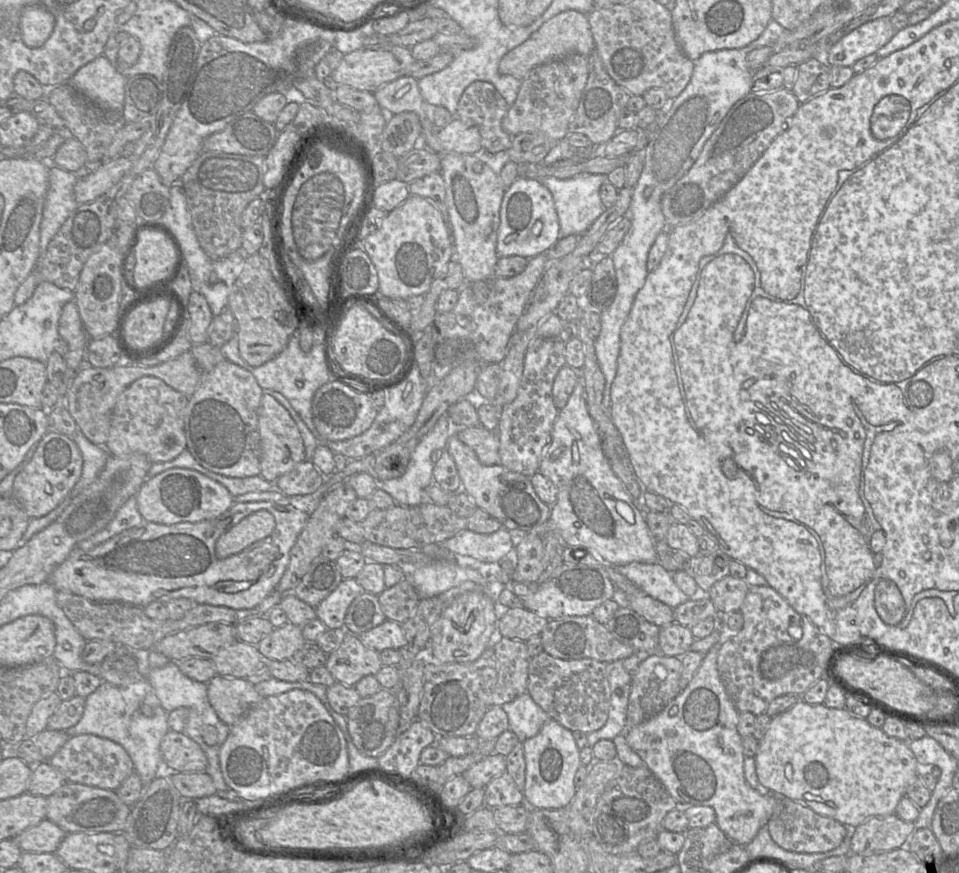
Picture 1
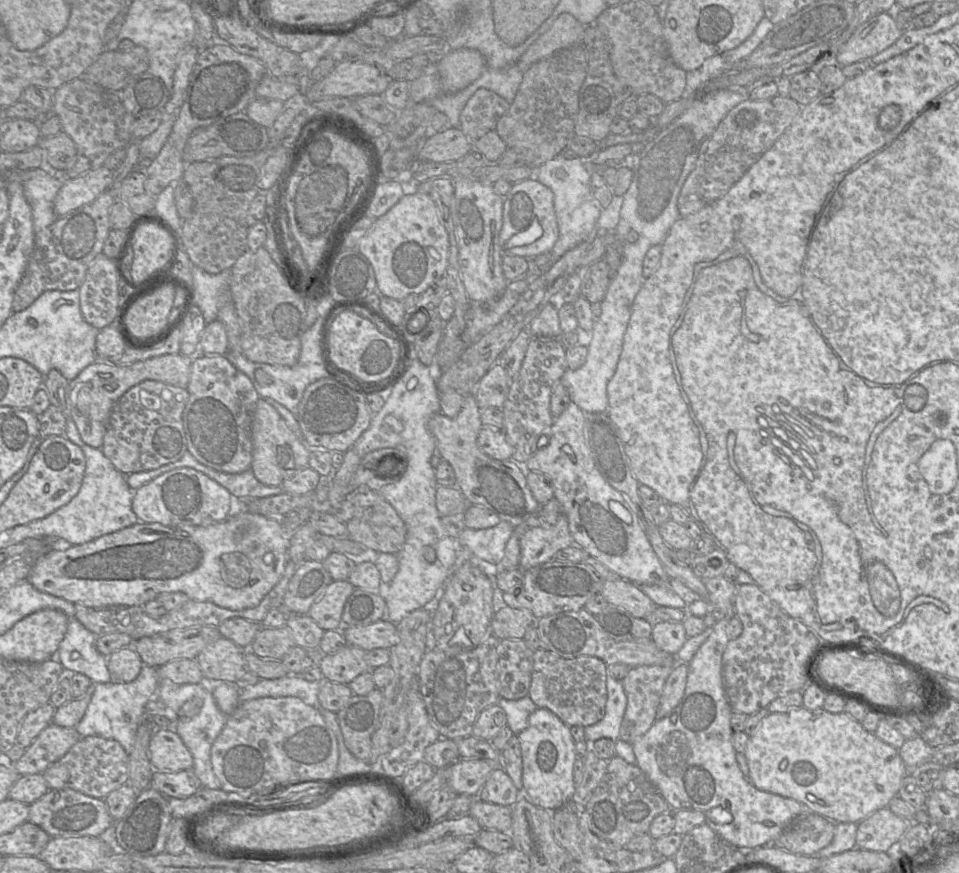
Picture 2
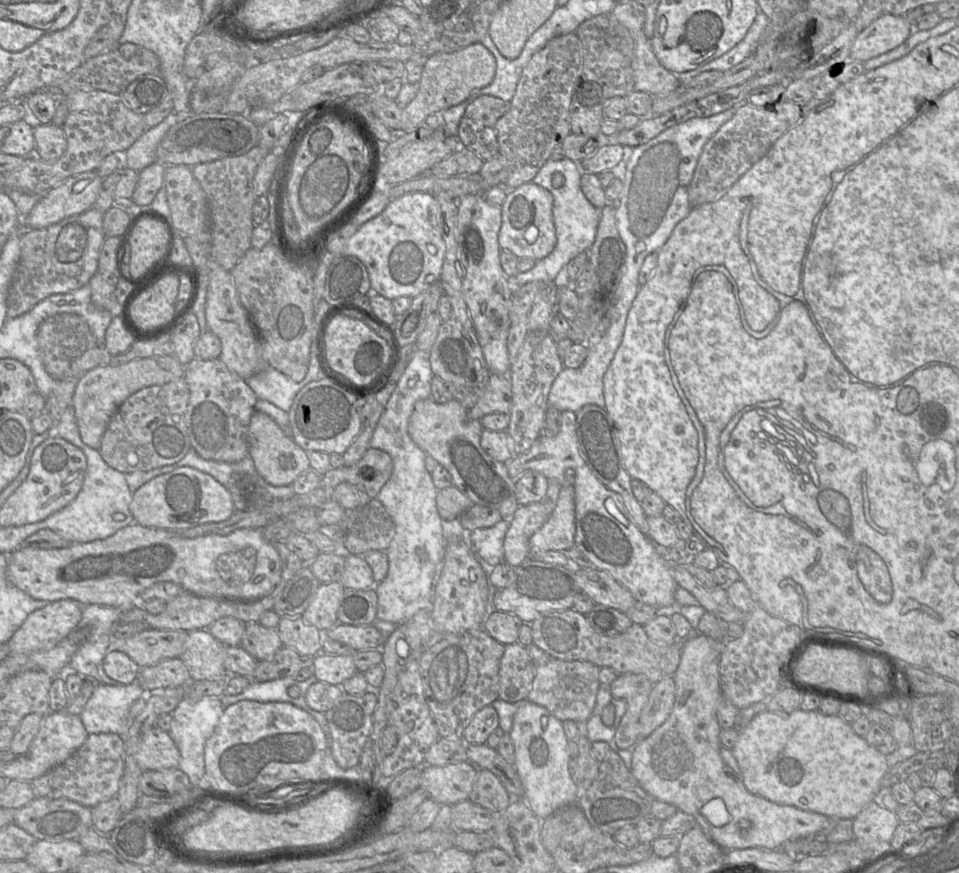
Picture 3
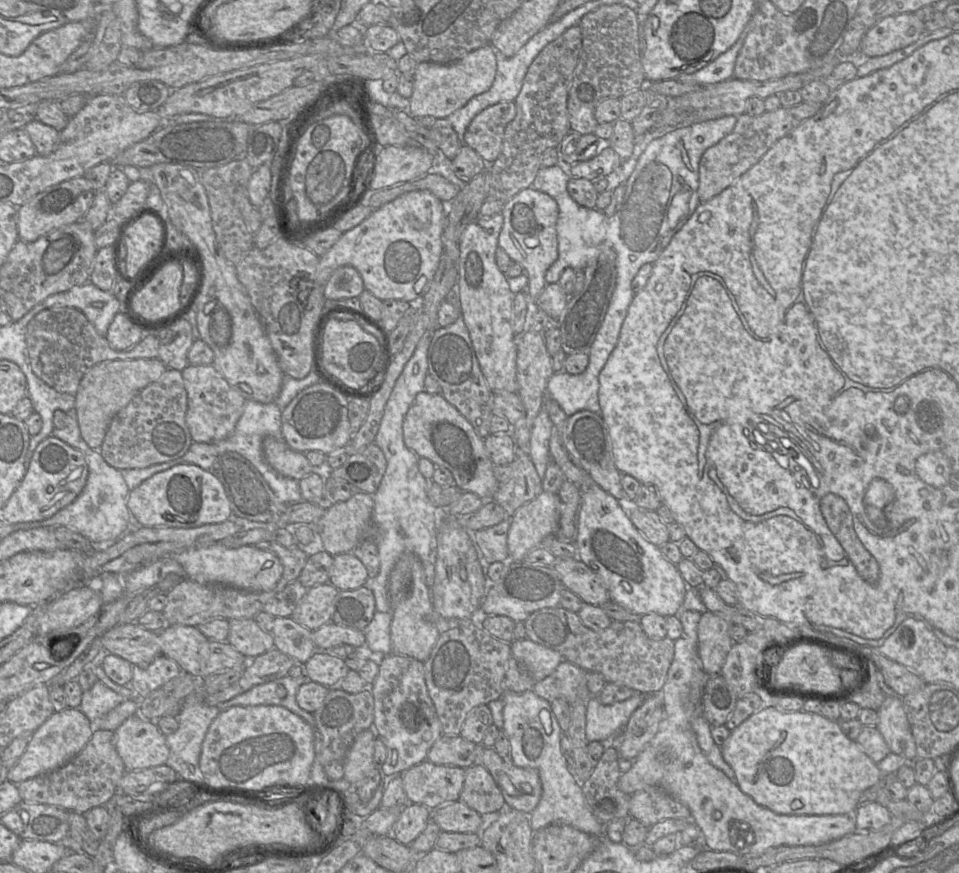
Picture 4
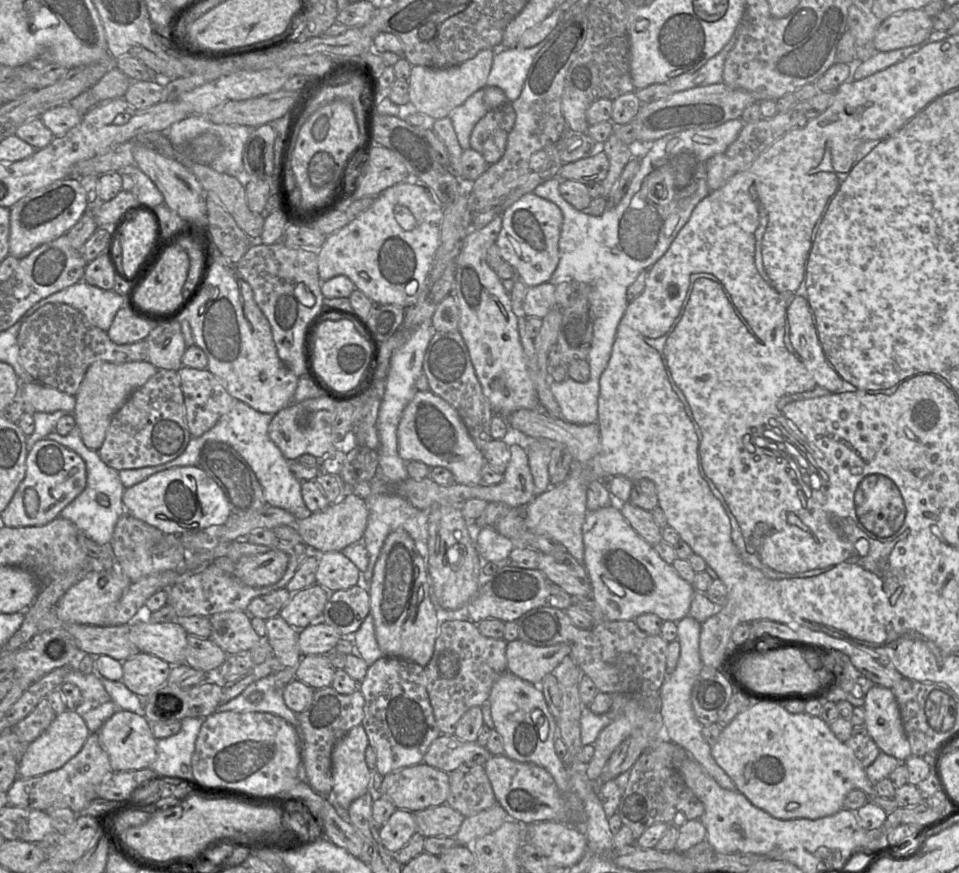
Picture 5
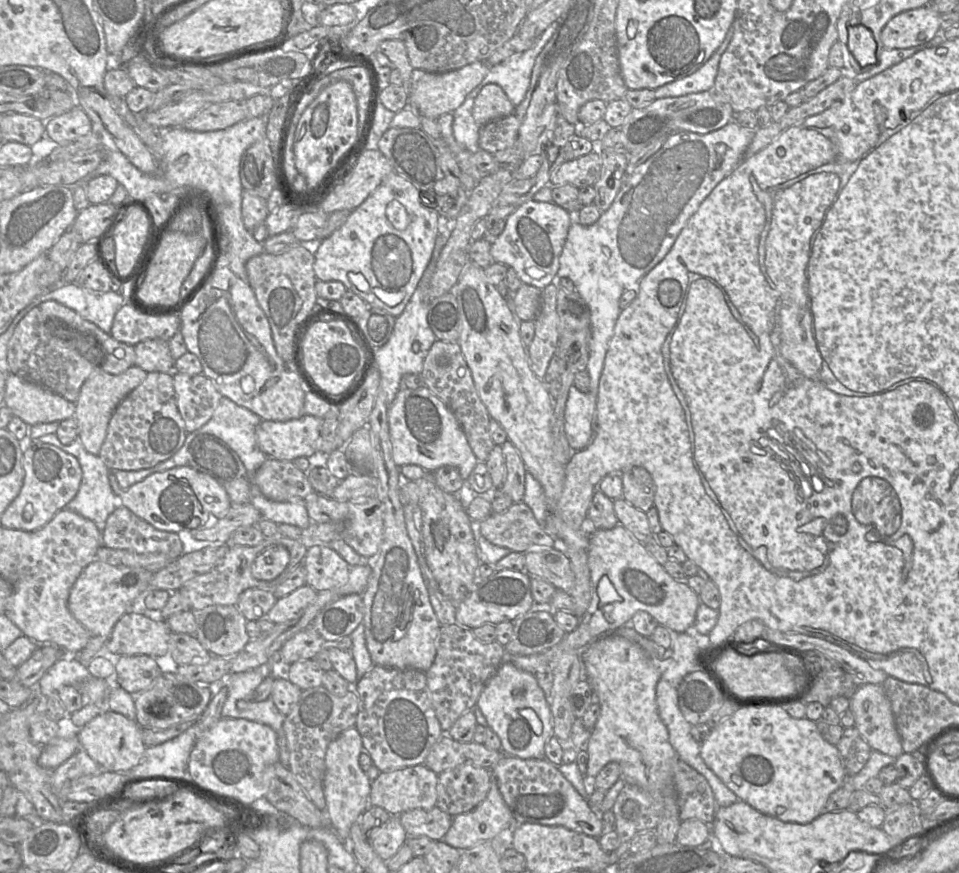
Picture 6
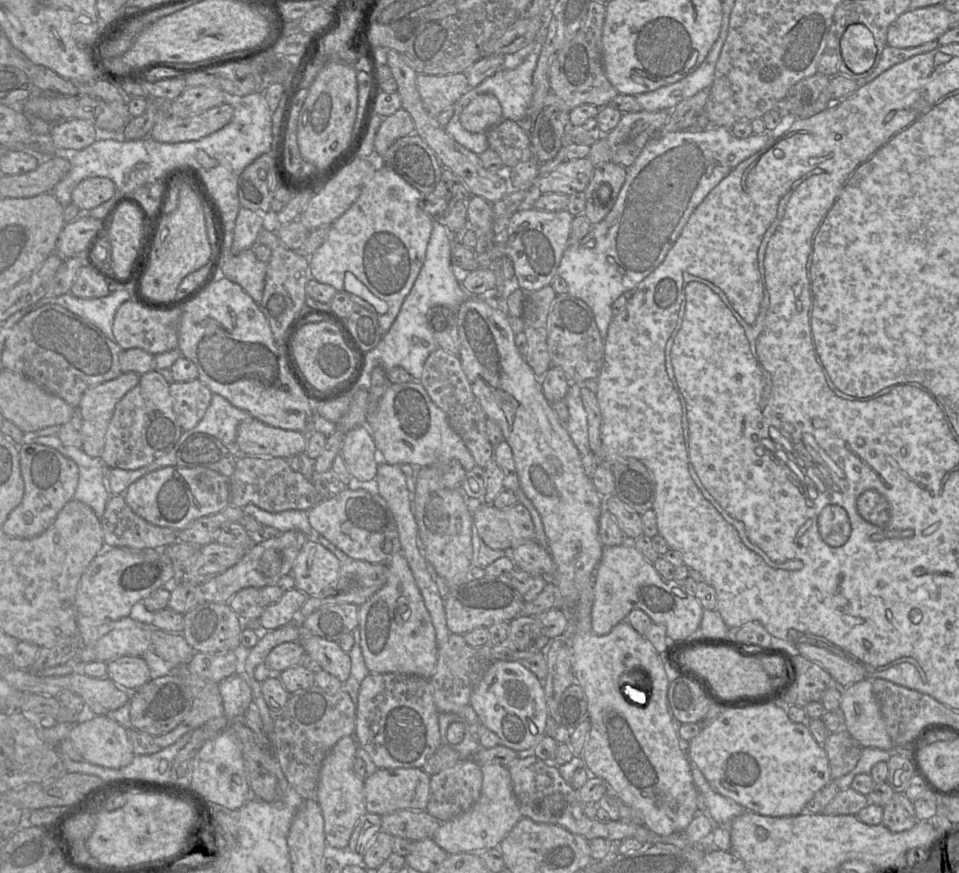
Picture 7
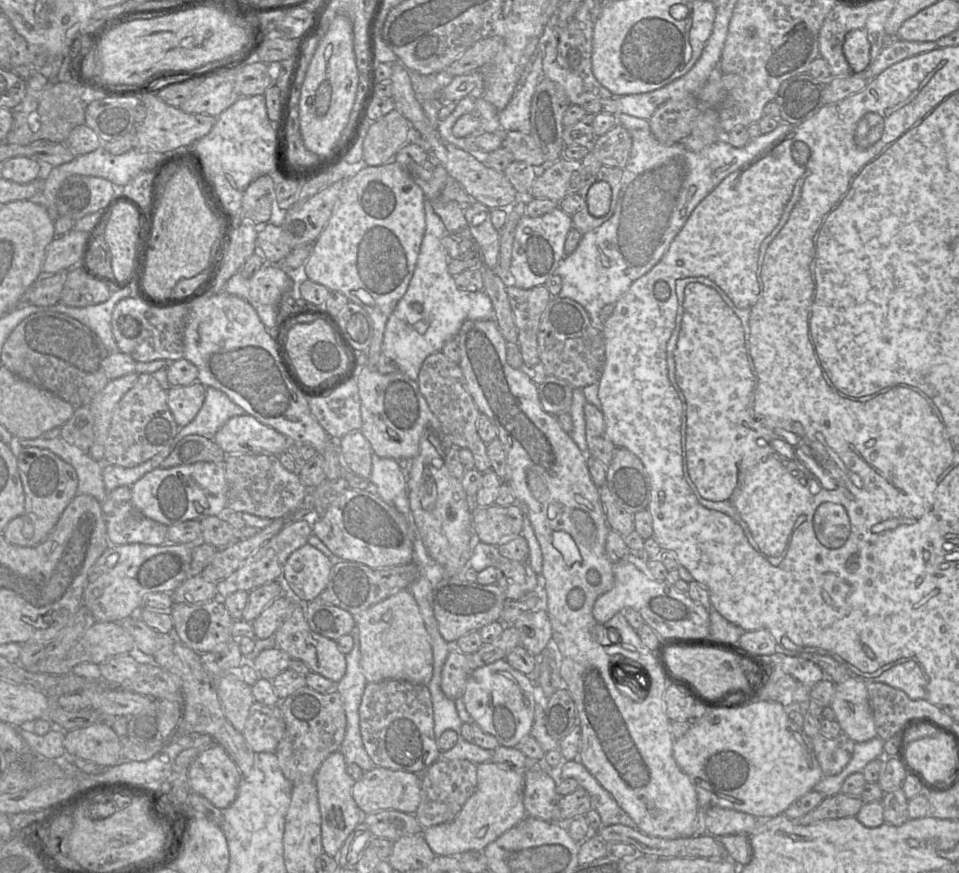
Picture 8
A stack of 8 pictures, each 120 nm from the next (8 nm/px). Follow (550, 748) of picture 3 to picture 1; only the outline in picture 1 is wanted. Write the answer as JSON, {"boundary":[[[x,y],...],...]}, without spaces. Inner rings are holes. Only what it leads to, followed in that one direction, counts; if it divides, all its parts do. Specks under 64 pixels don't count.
{"boundary":[[[549,719],[540,732],[523,742],[526,762],[524,797],[530,807],[561,809],[573,800],[576,787],[574,776],[581,765],[580,749],[573,733],[553,719]]]}

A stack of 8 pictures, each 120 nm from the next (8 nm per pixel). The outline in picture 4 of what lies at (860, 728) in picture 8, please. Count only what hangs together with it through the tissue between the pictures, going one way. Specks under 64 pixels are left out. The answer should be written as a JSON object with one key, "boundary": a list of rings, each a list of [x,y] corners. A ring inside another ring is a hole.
{"boundary":[[[888,696],[877,713],[879,717],[877,729],[890,751],[908,761],[915,761],[917,759],[916,744],[901,697]]]}

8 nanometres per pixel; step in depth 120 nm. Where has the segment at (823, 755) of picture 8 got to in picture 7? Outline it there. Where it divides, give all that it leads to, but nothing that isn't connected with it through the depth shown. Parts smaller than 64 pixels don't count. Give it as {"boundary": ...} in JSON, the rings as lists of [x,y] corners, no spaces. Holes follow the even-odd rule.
{"boundary":[[[840,728],[827,738],[823,747],[829,760],[832,780],[851,772],[861,758],[864,749],[847,729]]]}

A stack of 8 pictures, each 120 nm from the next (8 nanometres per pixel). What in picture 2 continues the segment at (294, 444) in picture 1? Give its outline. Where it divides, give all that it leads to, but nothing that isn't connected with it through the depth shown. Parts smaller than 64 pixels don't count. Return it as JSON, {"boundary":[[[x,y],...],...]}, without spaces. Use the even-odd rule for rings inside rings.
{"boundary":[[[261,397],[256,404],[252,419],[252,445],[251,470],[265,485],[281,486],[285,480],[309,467],[311,449],[291,431],[278,411]]]}

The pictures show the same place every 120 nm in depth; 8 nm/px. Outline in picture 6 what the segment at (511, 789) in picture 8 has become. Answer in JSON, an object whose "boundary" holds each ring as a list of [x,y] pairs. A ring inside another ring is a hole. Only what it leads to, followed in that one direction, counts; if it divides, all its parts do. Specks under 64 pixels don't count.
{"boundary":[[[491,774],[491,786],[482,803],[470,812],[456,815],[442,841],[466,850],[476,844],[504,836],[517,825]]]}

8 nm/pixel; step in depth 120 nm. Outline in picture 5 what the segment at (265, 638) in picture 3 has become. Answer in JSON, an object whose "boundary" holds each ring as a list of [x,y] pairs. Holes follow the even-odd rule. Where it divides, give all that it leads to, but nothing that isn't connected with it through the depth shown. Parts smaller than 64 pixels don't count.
{"boundary":[[[227,611],[209,617],[211,632],[208,637],[228,655],[245,652],[255,646],[261,637],[251,625],[246,611]]]}

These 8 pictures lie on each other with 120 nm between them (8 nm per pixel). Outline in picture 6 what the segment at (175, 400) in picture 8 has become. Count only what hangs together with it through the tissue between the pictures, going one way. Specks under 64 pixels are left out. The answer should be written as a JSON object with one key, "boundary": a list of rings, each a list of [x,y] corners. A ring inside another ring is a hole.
{"boundary":[[[203,373],[172,374],[177,407],[184,420],[185,430],[191,433],[210,420],[223,396]]]}

